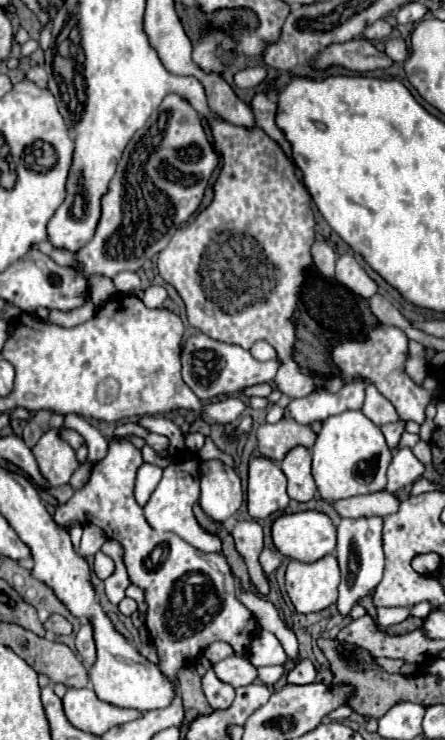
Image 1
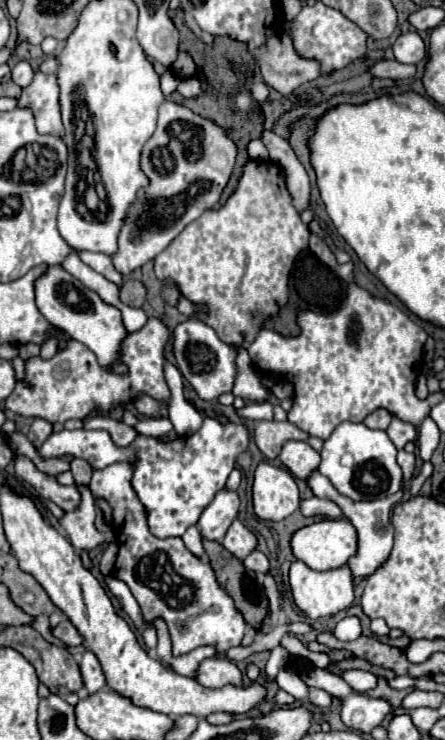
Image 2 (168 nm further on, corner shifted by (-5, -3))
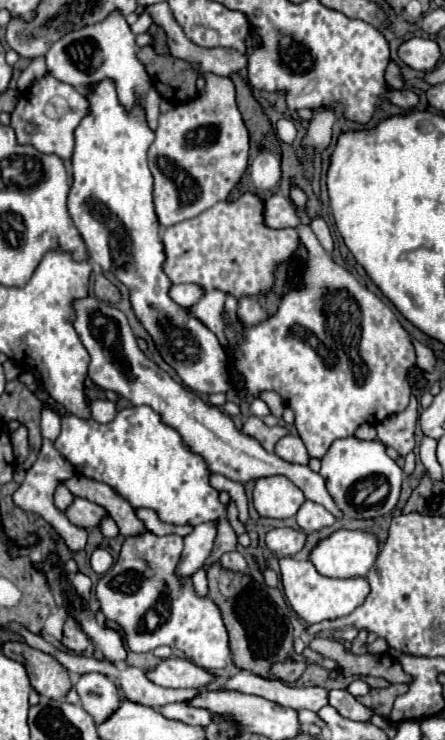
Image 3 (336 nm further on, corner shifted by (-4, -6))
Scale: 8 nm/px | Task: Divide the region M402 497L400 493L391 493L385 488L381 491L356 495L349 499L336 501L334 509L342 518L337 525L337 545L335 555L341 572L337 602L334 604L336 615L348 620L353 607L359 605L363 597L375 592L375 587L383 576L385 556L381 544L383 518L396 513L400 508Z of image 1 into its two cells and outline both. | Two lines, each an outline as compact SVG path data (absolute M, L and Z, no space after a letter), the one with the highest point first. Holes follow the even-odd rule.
M385 488L381 491L356 495L333 504L341 518L359 519L362 517L387 517L400 508L400 493L391 493Z
M362 517L359 519L342 518L337 525L337 545L335 555L341 572L337 602L334 604L336 615L348 620L353 607L359 605L363 597L375 592L375 587L383 576L385 556L381 544L383 529L382 517Z

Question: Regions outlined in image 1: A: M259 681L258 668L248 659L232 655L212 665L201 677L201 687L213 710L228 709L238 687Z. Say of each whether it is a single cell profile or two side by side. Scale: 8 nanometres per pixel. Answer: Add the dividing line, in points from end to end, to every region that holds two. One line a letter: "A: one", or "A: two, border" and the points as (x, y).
A: two, border (212, 665), (215, 674), (235, 689)

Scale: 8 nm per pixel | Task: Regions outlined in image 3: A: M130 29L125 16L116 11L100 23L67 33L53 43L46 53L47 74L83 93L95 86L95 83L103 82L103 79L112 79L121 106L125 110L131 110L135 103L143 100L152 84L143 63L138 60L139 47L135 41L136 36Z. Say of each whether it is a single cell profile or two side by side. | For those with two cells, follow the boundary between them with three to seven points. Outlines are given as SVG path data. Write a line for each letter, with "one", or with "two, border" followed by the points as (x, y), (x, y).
A: one

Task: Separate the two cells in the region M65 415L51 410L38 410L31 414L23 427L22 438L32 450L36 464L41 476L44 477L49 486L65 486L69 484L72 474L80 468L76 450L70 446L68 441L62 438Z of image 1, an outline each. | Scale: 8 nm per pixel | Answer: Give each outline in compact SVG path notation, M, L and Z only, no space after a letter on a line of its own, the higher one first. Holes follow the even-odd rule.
M42 409L33 412L23 427L21 435L23 441L29 447L36 445L46 431L60 426L64 427L64 420L65 415L56 411Z
M63 428L46 431L36 445L30 447L41 476L52 487L69 484L72 474L81 465L74 447L62 438Z

